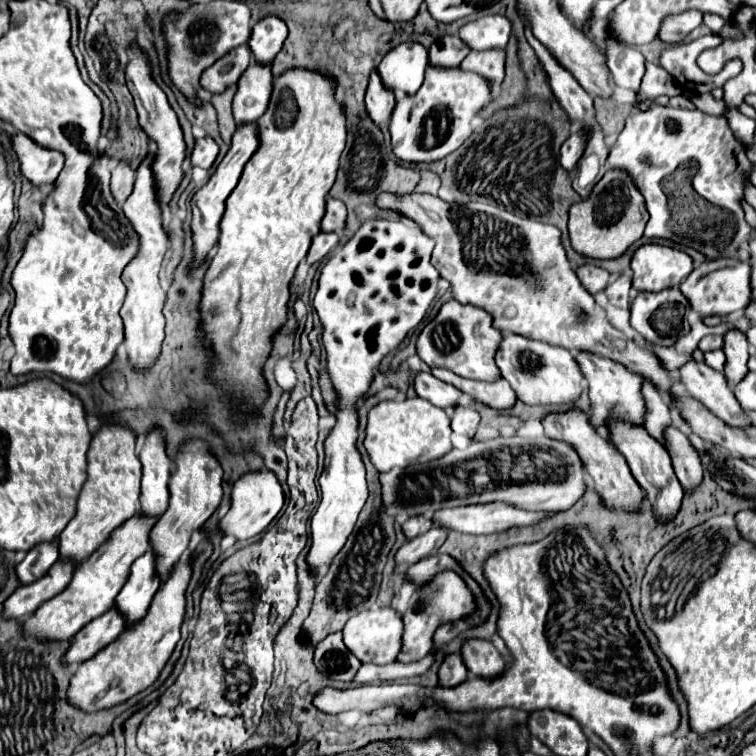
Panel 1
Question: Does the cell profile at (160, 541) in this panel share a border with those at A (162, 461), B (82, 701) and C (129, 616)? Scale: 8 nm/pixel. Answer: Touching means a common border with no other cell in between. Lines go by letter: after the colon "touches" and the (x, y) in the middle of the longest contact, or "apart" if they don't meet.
A: touches (168, 488)
B: touches (173, 567)
C: touches (154, 566)

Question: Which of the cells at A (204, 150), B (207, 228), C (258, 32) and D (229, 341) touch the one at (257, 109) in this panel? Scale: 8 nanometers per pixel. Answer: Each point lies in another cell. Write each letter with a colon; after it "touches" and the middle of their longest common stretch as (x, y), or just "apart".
A: apart
B: touches (247, 121)
C: touches (262, 61)
D: touches (269, 99)

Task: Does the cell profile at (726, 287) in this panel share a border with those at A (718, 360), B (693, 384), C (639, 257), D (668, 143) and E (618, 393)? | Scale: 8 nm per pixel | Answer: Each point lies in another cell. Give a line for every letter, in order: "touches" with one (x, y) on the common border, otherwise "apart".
A: apart
B: apart
C: touches (685, 278)
D: touches (714, 258)
E: apart

